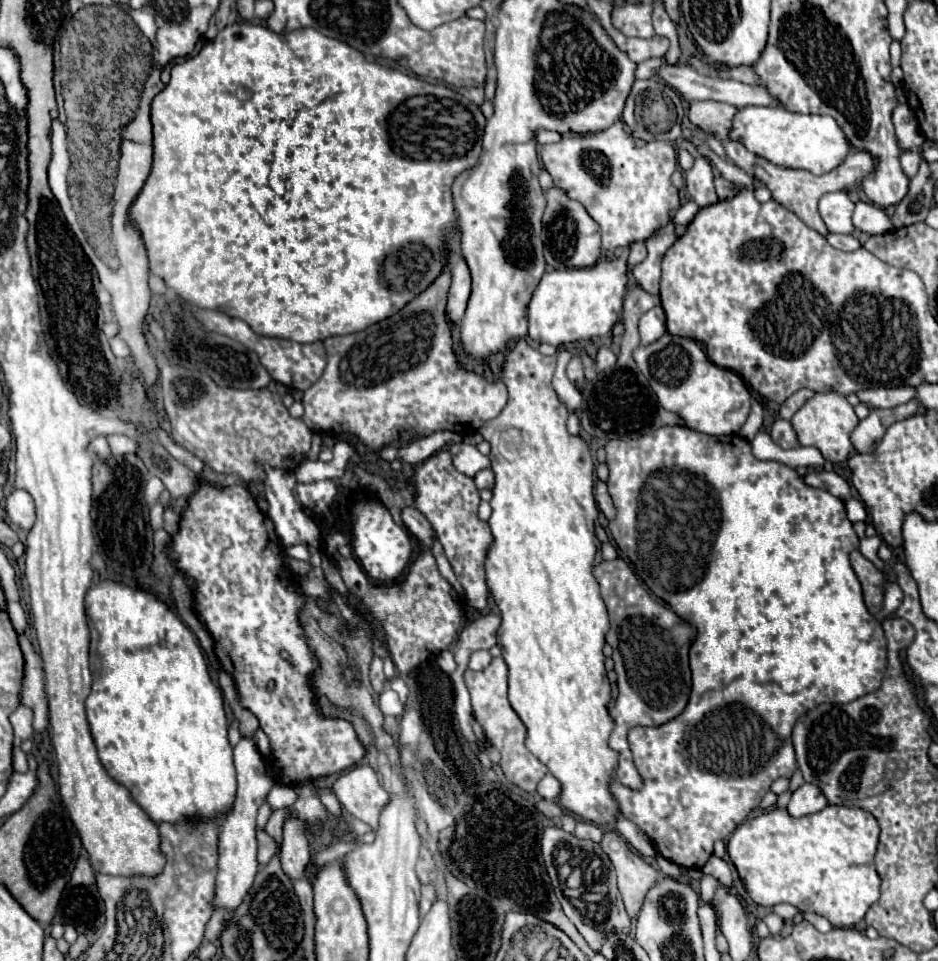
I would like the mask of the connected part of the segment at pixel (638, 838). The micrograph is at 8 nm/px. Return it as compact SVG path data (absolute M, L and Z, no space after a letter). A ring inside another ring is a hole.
M619 816L619 818L617 818L617 824L615 824L615 830L617 830L641 856L645 856L645 858L655 858L655 856L657 856L657 850L655 850L651 838L649 838L641 828L637 828L633 822L629 822L629 820L625 820L625 818Z

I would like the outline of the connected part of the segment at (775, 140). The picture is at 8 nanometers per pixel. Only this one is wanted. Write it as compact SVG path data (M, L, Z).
M745 106L731 120L731 140L741 142L749 152L783 168L801 168L811 174L827 174L843 162L851 146L831 116L795 114L779 106Z

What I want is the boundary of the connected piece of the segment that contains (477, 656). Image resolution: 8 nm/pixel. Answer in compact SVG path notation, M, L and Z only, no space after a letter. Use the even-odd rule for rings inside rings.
M479 650L479 652L475 652L475 654L471 656L469 668L471 668L471 670L483 670L483 668L487 668L489 662L491 662L491 654L489 654L487 650Z

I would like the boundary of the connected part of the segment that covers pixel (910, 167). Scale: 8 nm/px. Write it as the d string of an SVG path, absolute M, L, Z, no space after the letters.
M901 152L901 166L907 176L915 176L919 162L921 162L921 156L917 152Z

